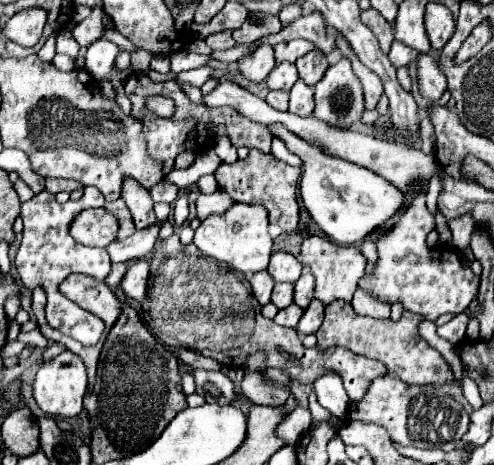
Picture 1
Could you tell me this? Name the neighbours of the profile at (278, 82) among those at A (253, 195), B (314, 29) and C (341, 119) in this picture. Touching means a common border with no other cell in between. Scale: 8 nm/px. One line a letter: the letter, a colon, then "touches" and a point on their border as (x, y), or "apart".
A: apart
B: apart
C: apart

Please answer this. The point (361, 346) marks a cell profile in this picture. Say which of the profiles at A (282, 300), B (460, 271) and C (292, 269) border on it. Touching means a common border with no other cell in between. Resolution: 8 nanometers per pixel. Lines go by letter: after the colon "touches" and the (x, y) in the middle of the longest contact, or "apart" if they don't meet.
A: apart
B: touches (414, 314)
C: apart

